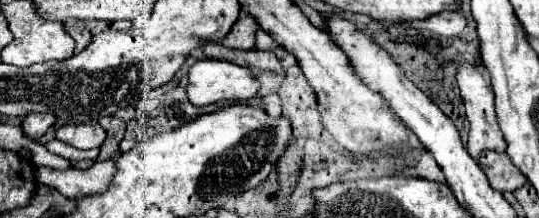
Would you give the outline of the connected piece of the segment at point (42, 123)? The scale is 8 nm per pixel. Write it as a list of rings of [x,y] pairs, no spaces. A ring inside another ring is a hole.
[[[30,113],[30,117],[26,115],[24,117],[24,121],[22,121],[22,131],[24,131],[24,135],[26,137],[30,137],[30,139],[40,139],[44,133],[46,133],[46,129],[50,127],[50,125],[54,125],[54,115],[42,115],[42,113]]]

